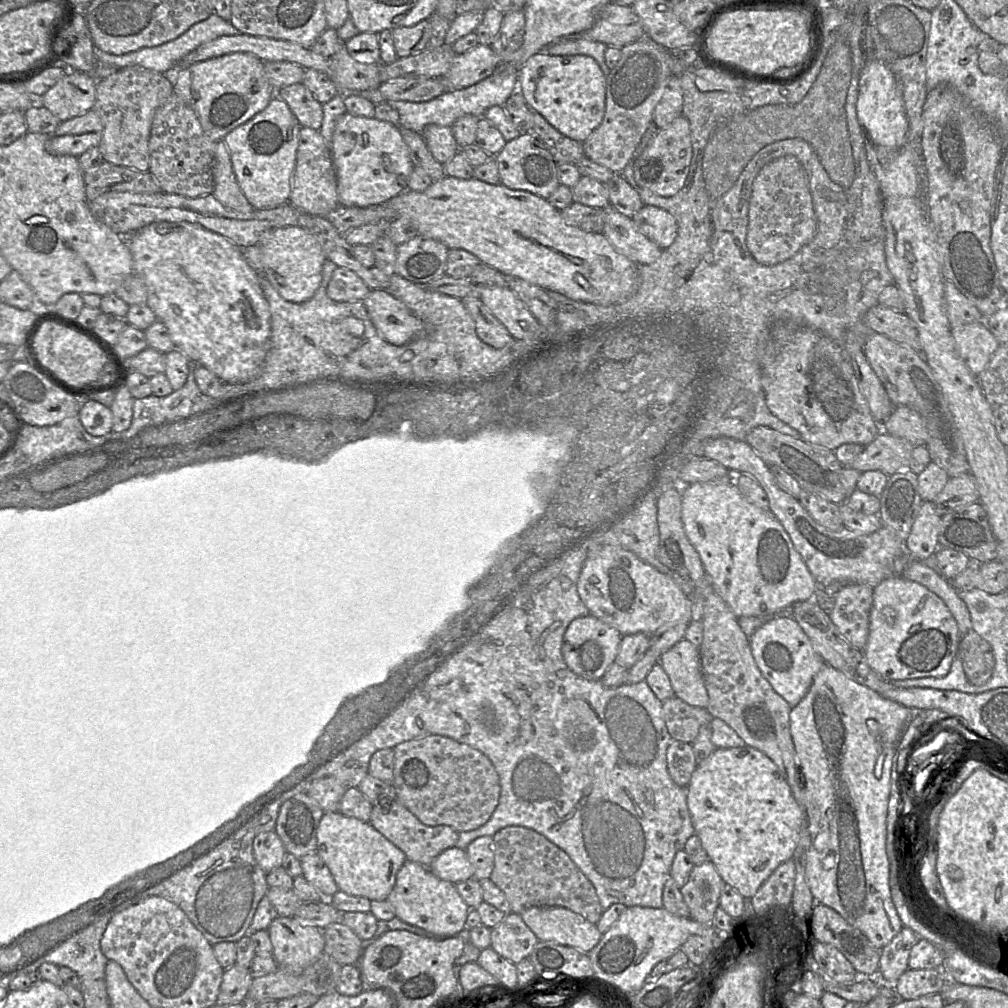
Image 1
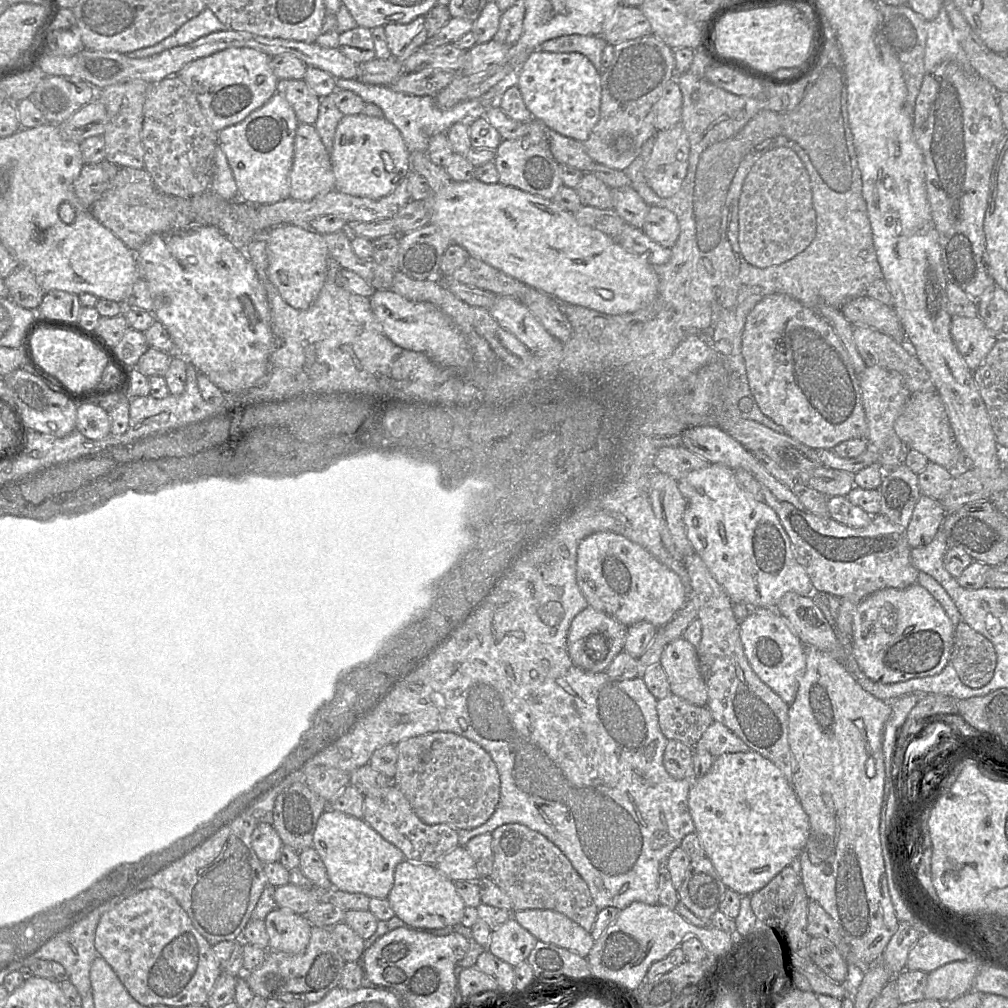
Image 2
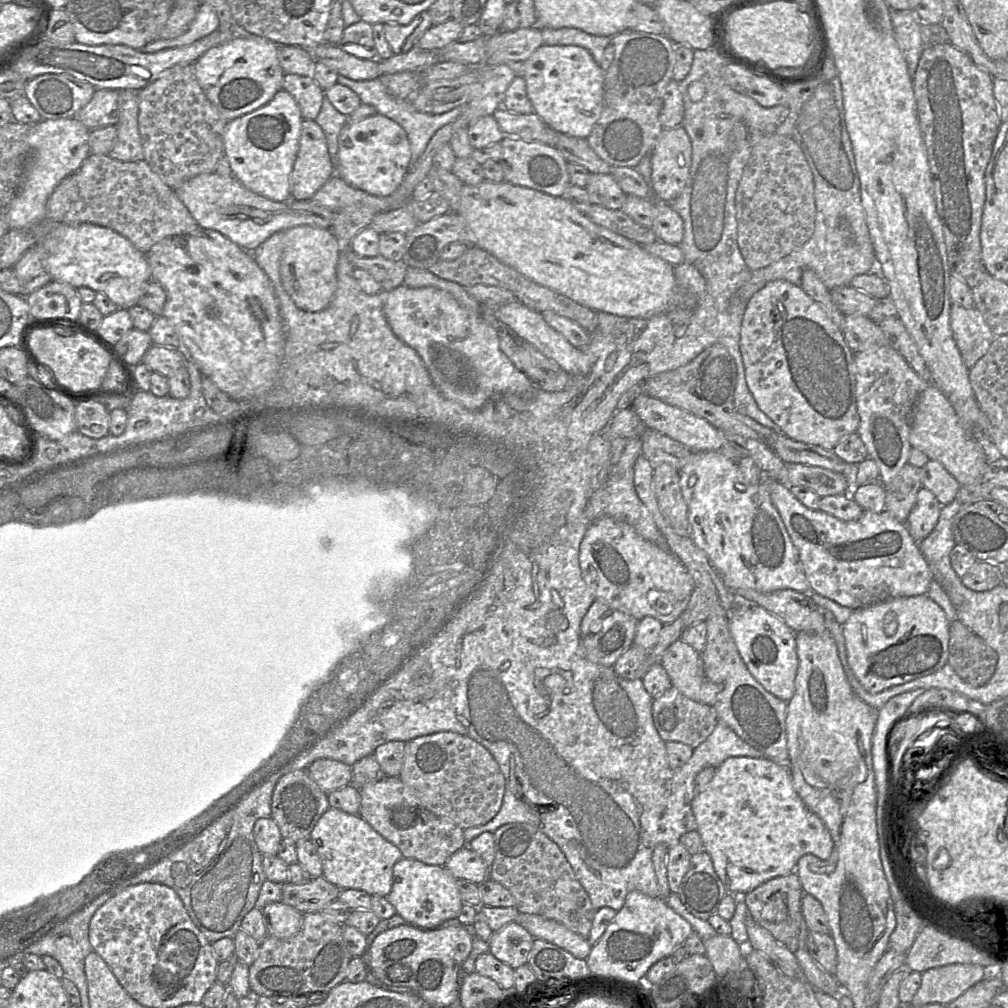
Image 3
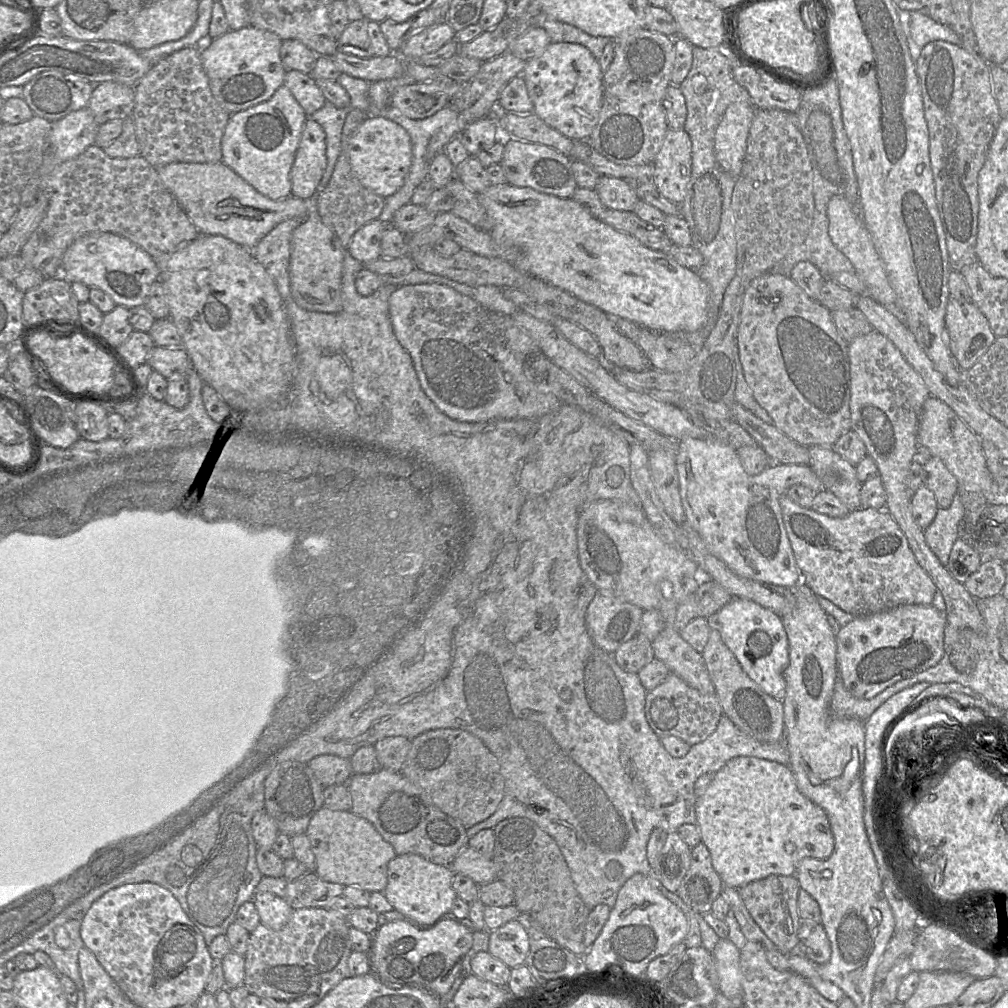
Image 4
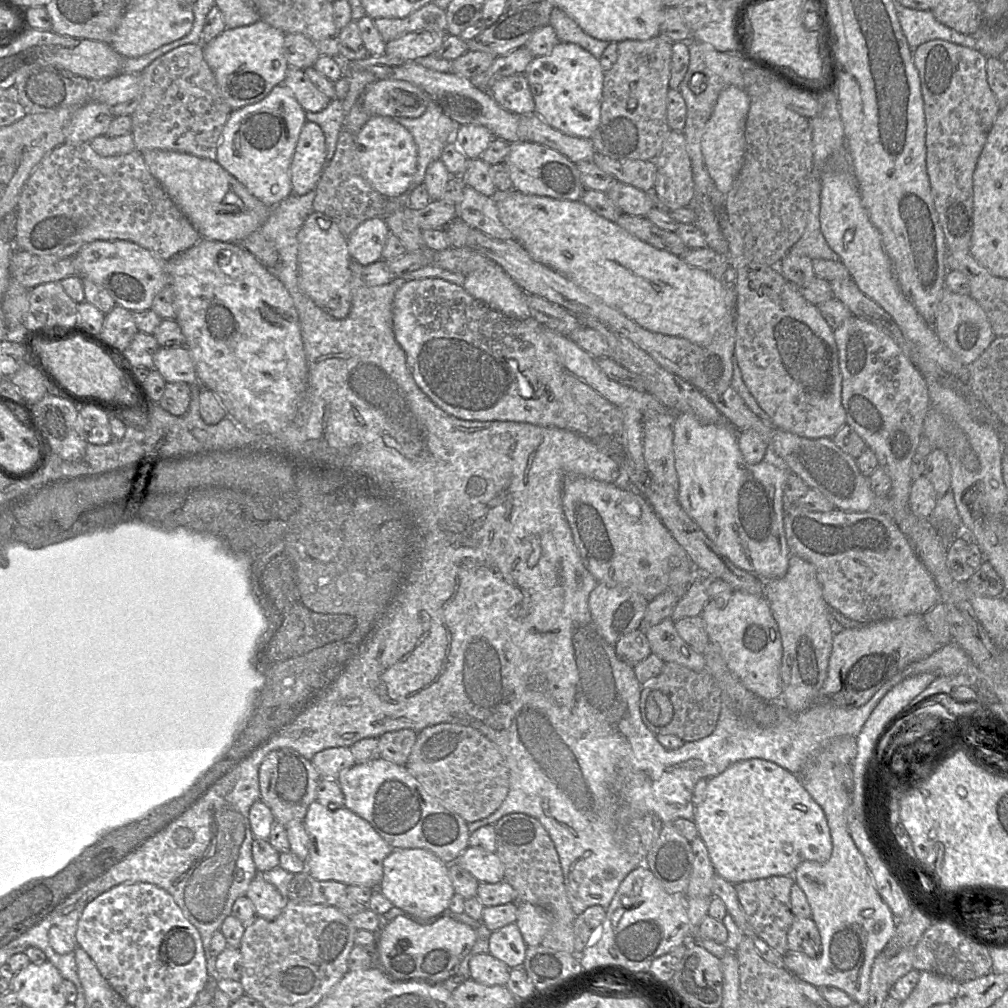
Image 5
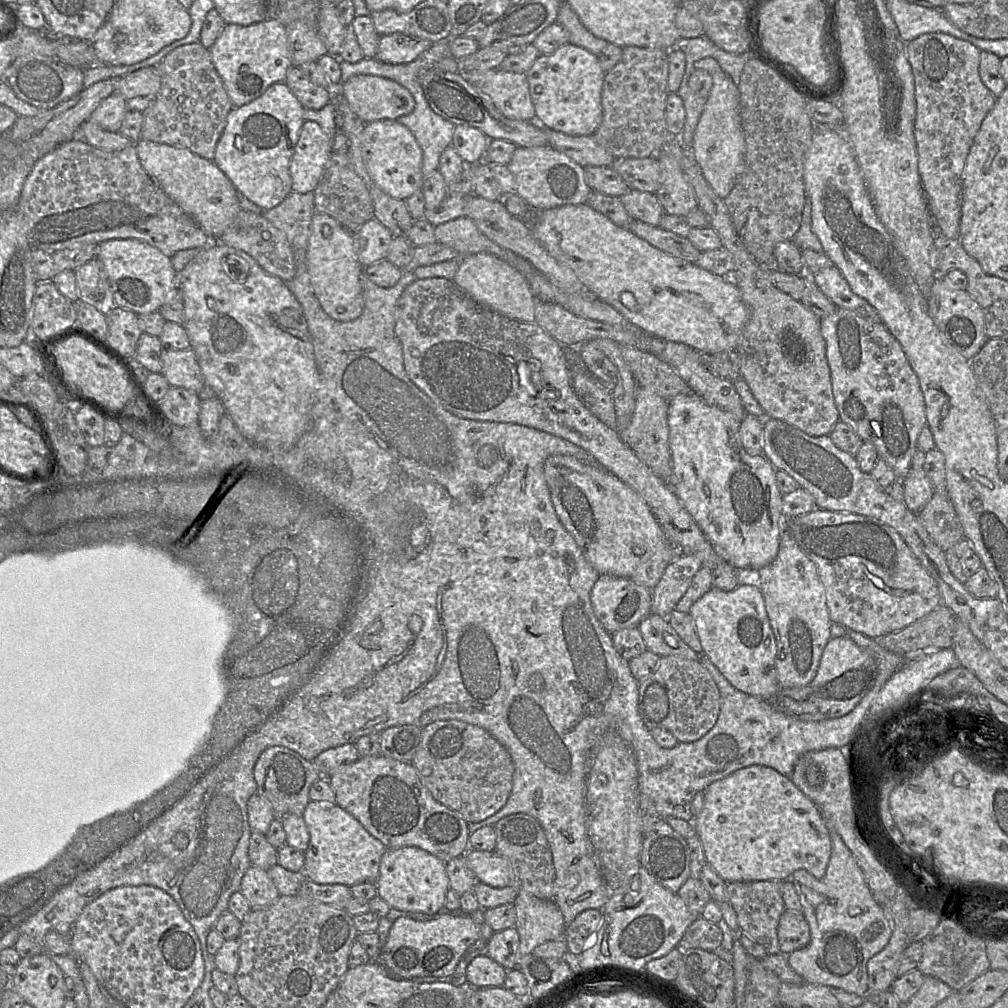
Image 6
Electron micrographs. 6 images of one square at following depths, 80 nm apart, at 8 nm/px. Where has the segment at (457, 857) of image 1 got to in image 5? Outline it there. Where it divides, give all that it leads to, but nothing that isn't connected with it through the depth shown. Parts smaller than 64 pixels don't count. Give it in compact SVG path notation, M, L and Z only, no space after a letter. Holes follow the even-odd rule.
M468 846L456 862L479 882L497 883L504 880L504 866L496 852Z

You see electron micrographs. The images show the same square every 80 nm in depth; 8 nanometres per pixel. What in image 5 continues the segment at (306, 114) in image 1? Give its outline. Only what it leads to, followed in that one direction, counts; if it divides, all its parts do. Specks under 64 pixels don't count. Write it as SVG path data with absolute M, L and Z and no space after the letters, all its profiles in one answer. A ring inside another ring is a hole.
M288 67L283 84L289 88L305 111L319 112L331 100L310 81L302 69Z

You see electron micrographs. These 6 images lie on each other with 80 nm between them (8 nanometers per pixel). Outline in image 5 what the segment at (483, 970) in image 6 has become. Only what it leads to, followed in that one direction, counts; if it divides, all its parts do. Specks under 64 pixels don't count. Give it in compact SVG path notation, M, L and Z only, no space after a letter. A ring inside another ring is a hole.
M490 953L474 955L469 962L470 978L485 985L506 985L510 968Z

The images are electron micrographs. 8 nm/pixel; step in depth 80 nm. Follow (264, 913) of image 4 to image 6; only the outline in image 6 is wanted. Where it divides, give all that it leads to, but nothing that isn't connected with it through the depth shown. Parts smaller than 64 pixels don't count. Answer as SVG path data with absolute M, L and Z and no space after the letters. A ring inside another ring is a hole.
M251 865L241 880L240 892L252 909L267 908L280 894L268 871Z

